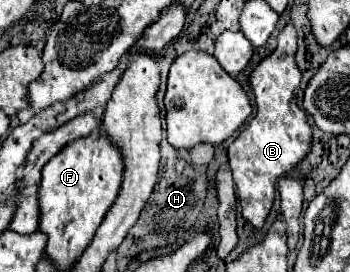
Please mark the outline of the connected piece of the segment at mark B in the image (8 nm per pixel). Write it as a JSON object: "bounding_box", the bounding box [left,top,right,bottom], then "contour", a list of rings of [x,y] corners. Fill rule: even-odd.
{"bounding_box":[227,24,313,228],"contour":[[[287,24],[277,36],[275,56],[273,57],[273,52],[265,56],[249,76],[249,86],[255,94],[257,112],[249,120],[247,128],[237,134],[237,140],[229,144],[227,150],[229,166],[233,170],[233,180],[241,200],[243,218],[247,218],[255,228],[263,226],[273,206],[273,190],[277,180],[287,176],[287,172],[309,154],[313,142],[305,112],[297,106],[297,102],[293,102],[301,82],[301,70],[295,62],[295,50],[297,32],[293,24]]]}

